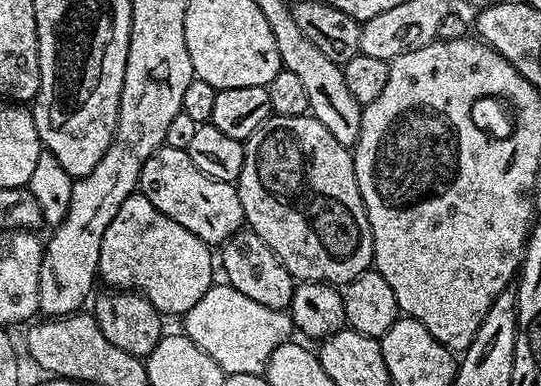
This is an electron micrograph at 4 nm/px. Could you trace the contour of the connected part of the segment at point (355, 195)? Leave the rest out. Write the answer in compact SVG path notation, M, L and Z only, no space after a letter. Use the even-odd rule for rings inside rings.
M271 114L251 135L245 139L246 152L244 153L244 169L240 169L240 177L237 181L238 192L240 193L240 205L244 209L246 218L245 226L254 231L264 244L272 249L280 262L283 263L284 269L288 271L295 280L305 281L308 283L332 283L335 285L345 285L350 283L356 277L360 277L365 271L371 270L374 261L374 242L372 241L372 229L364 209L364 201L360 197L360 189L356 181L356 169L354 168L354 156L351 148L340 145L320 121L316 121L313 115L297 115L296 117L284 117L283 115Z

